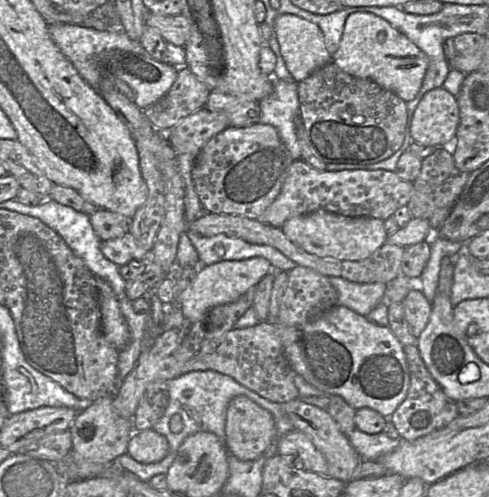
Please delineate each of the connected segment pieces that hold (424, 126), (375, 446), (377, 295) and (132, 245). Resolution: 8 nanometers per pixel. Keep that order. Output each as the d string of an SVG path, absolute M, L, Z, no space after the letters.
M439 87L422 97L413 114L410 135L413 142L424 146L450 147L458 124L456 97Z
M357 428L347 436L350 444L362 460L375 461L380 456L394 450L402 440L392 439L385 433L368 434Z
M328 277L338 293L338 305L345 306L366 317L376 306L384 302L387 285L376 283L355 283L342 277Z
M129 232L121 237L102 241L101 251L117 266L125 265L133 260L148 260L150 254Z

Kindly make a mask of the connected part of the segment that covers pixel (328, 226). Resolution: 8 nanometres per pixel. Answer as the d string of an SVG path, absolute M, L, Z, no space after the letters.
M320 209L288 219L282 232L303 251L324 259L361 261L381 248L388 238L384 220L372 217L349 217Z

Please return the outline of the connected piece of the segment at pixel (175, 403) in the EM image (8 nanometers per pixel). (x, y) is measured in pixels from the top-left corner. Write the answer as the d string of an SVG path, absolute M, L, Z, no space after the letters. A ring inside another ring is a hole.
M213 370L192 371L175 377L167 382L169 390L169 403L163 416L156 422L153 429L165 436L169 444L168 455L159 462L144 464L136 461L128 454L116 458L116 463L123 469L135 474L143 481L150 481L156 475L167 474L172 465L182 442L191 434L198 431L211 432L217 435L223 442L225 440L225 423L229 402L236 396L244 395L268 410L274 417L278 435L285 435L294 430L293 425L283 411L282 403L272 402L236 382L228 375ZM174 415L179 415L183 421L182 431L173 433L170 429L170 420Z

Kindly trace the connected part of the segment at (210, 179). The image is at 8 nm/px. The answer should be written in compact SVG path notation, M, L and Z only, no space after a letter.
M259 122L248 127L230 126L200 151L192 179L207 212L257 220L279 195L293 161L274 126Z

